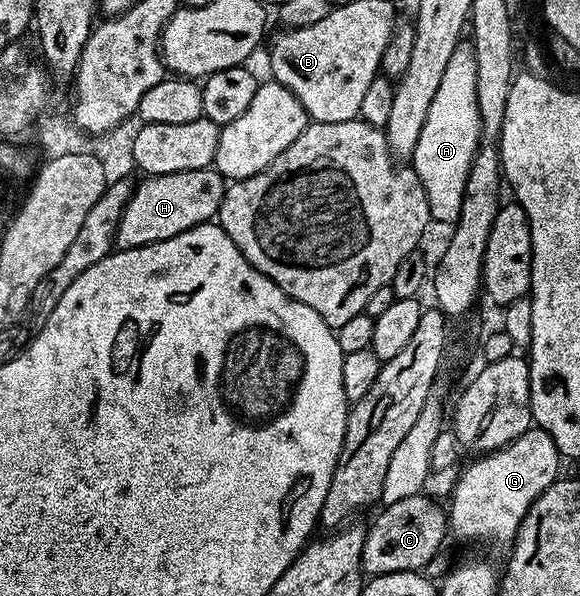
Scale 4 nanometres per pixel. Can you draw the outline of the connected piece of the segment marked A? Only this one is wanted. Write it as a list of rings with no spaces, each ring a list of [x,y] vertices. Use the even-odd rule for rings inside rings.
[[[460,42],[446,64],[442,85],[438,85],[438,93],[434,93],[434,105],[430,105],[430,113],[426,113],[426,125],[422,125],[422,134],[410,160],[412,170],[422,181],[422,189],[426,189],[432,219],[447,225],[455,224],[460,217],[466,177],[482,142],[476,96],[477,73],[471,42]]]

